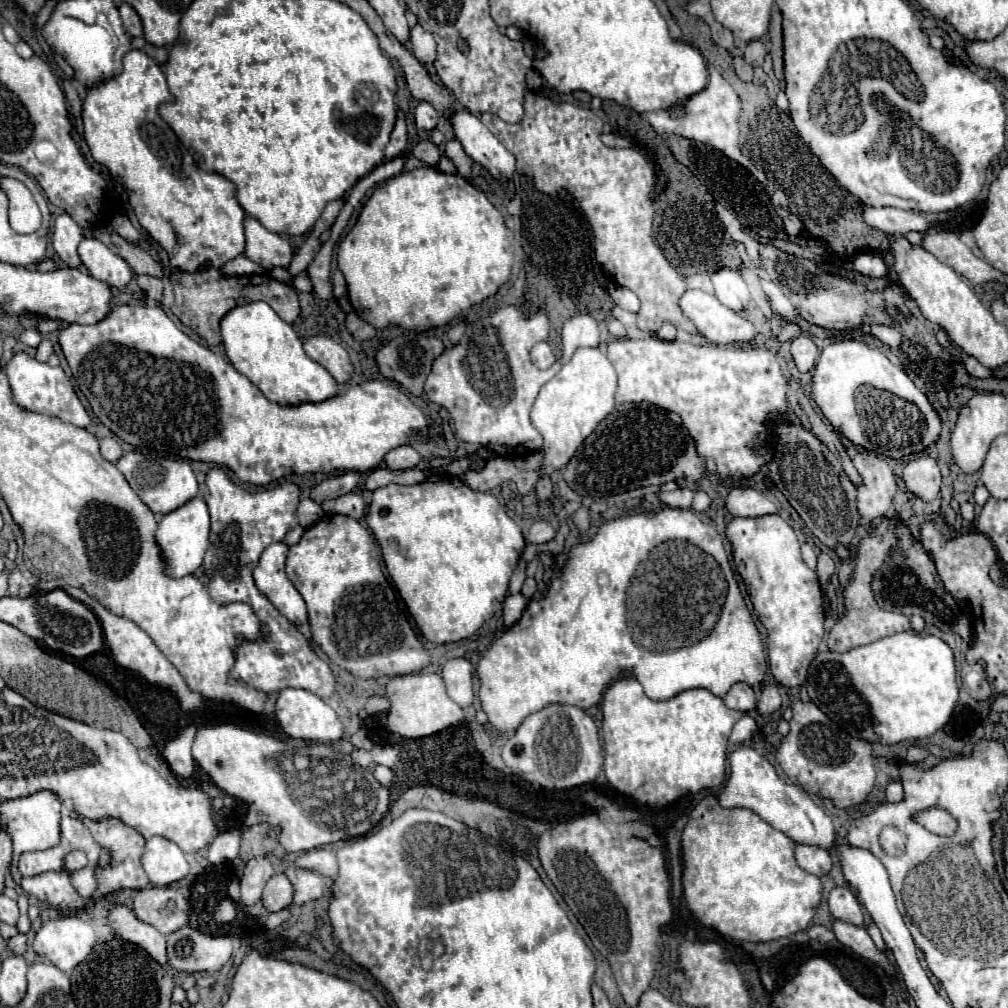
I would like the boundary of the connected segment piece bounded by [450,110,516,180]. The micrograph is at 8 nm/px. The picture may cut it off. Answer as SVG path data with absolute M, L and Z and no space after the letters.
M458 110L452 116L452 128L456 140L464 146L464 152L478 164L482 164L492 178L510 180L516 172L516 158L508 152L502 142L480 122L478 116Z

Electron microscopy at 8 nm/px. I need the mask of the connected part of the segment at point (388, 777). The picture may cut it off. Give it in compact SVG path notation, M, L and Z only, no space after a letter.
M376 766L374 776L376 776L376 780L378 780L382 786L388 786L388 788L392 786L394 774L392 774L392 770L390 770L390 768L386 768L386 766Z

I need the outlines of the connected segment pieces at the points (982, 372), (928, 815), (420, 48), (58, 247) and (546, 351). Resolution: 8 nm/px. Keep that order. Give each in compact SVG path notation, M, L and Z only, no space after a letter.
M966 358L964 368L970 376L976 376L976 378L988 378L990 376L990 370L982 368L982 364L978 364L978 360L974 360L974 358Z
M926 808L926 810L920 810L912 816L914 822L918 822L920 826L924 826L926 830L930 830L932 834L938 834L938 836L954 836L956 832L956 820L952 818L950 812L942 810L942 808Z
M416 24L410 30L410 44L412 44L412 54L424 62L424 64L432 64L436 58L436 42L432 38L430 32L426 32L420 24Z
M60 214L56 218L54 234L52 234L52 246L58 252L58 256L62 258L62 262L66 262L70 268L76 268L80 264L76 248L78 248L82 238L84 238L82 230L68 214Z
M538 342L534 348L532 348L532 364L538 368L538 370L548 370L552 364L554 364L554 352L552 348L546 344L546 342Z

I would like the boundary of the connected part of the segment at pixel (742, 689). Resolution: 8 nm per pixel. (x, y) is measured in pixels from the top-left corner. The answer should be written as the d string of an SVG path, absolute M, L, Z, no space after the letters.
M734 684L730 692L724 696L724 704L738 712L750 712L756 706L756 694L748 684Z

